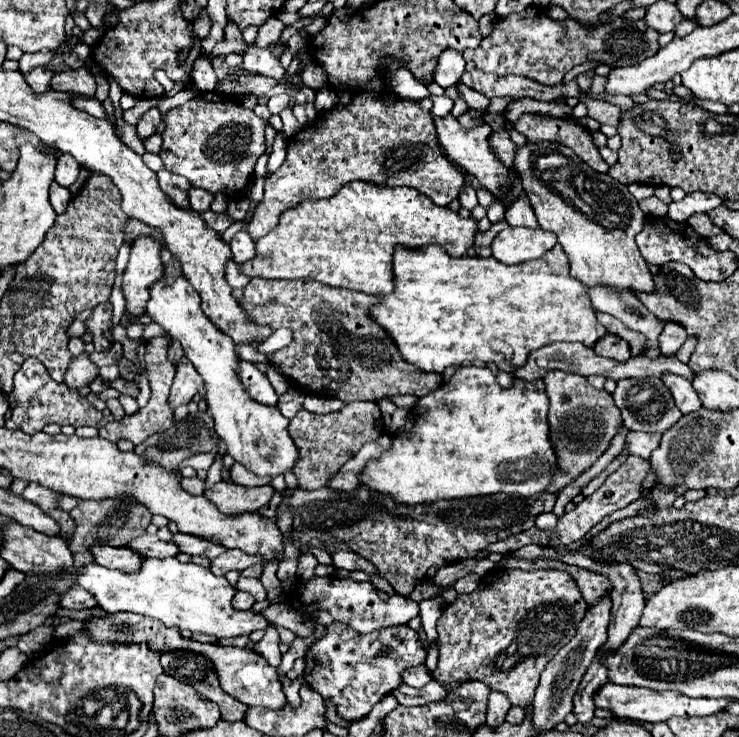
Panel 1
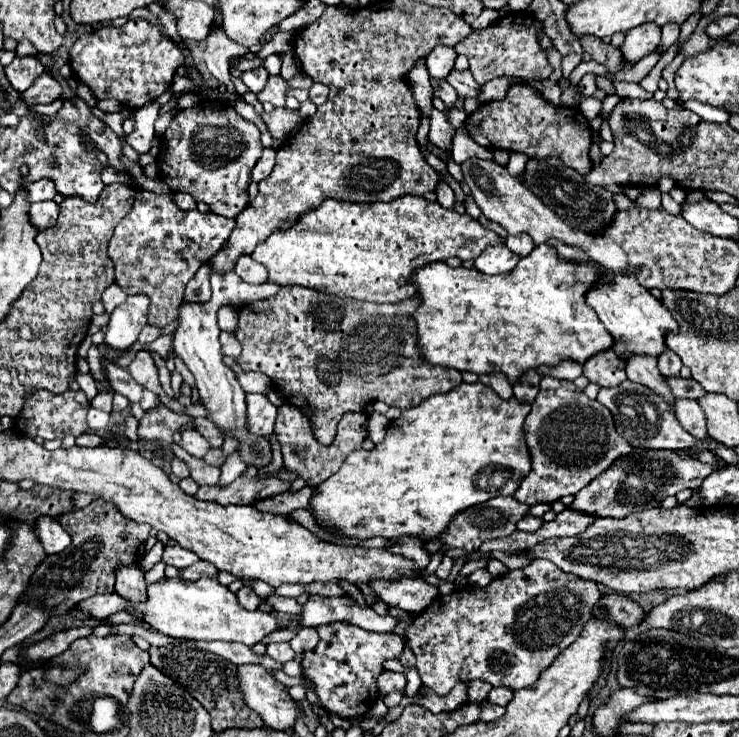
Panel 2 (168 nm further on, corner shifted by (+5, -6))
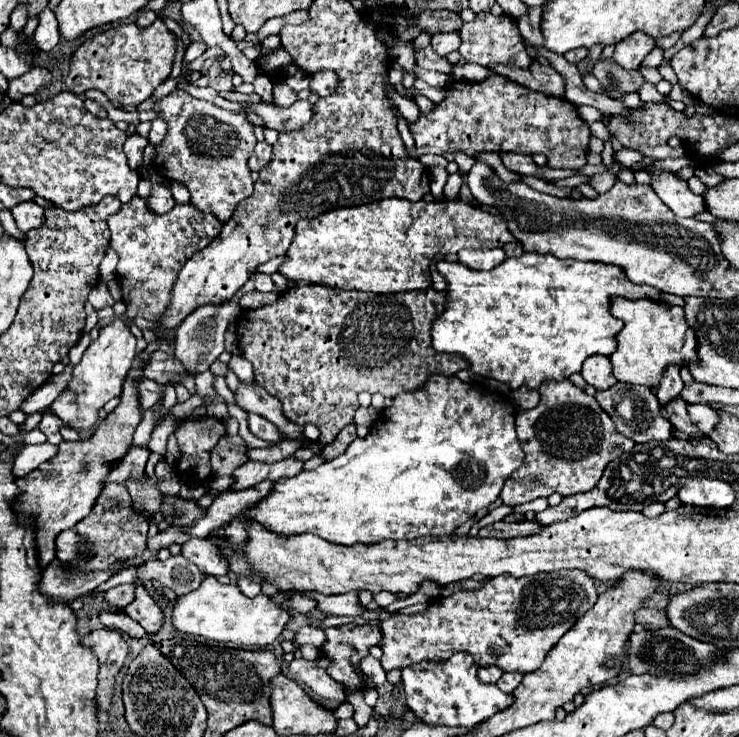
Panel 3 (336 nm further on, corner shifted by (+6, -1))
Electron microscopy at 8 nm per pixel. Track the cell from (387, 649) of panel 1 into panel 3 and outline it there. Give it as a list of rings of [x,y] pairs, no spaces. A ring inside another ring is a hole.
[[[348,623],[348,625],[338,625],[338,627],[326,629],[326,641],[320,647],[320,651],[326,659],[330,659],[330,665],[326,669],[328,675],[348,691],[362,691],[366,687],[366,683],[364,683],[364,673],[362,673],[360,661],[366,655],[370,655],[370,647],[378,645],[378,641],[382,641],[382,633],[380,633],[378,625]]]

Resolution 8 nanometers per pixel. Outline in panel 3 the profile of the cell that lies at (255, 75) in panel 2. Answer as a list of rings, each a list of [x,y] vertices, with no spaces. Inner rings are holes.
[[[264,71],[258,73],[258,77],[254,79],[252,85],[254,85],[254,91],[262,97],[262,101],[272,103],[272,79]]]

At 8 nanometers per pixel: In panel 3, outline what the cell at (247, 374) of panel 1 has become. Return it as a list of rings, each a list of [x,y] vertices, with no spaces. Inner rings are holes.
[[[248,413],[248,427],[256,437],[260,437],[264,441],[278,441],[280,439],[278,429],[268,419],[264,419],[262,415]]]

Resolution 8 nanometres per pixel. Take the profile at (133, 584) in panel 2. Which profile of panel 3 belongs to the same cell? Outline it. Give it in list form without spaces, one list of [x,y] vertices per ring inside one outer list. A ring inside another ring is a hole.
[[[136,581],[134,585],[136,585],[136,597],[124,611],[134,621],[138,621],[146,629],[146,633],[156,633],[160,629],[160,625],[162,625],[162,611],[156,605],[156,601],[150,597],[144,583]]]

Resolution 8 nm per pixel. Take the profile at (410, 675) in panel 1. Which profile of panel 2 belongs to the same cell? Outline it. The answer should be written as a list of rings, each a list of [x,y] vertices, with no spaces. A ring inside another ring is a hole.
[[[383,670],[383,672],[379,674],[379,694],[381,694],[381,696],[385,696],[385,694],[391,692],[391,690],[403,692],[405,686],[407,686],[407,680],[405,680],[405,676],[399,674],[399,672],[387,672],[387,670]]]

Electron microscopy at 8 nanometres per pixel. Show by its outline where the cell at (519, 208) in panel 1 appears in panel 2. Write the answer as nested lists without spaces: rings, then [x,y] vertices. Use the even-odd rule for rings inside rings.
[[[521,234],[521,236],[507,236],[505,246],[507,246],[511,252],[515,252],[517,256],[521,256],[521,258],[525,258],[525,256],[535,248],[535,244],[531,242],[531,238],[527,238],[527,234]]]

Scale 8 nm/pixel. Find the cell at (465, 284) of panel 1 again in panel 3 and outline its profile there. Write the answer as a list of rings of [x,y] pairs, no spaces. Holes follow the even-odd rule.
[[[524,253],[522,257],[514,257],[514,259],[506,259],[504,263],[500,263],[498,267],[494,267],[492,271],[472,271],[468,269],[466,265],[462,263],[448,263],[448,261],[438,261],[436,263],[436,269],[438,273],[446,279],[446,309],[440,317],[434,319],[432,323],[432,341],[434,341],[434,349],[438,353],[456,353],[456,355],[462,355],[468,363],[470,363],[470,369],[476,373],[476,375],[482,375],[482,377],[492,377],[492,379],[498,379],[502,383],[508,383],[512,389],[518,389],[522,385],[530,387],[530,389],[538,389],[540,383],[544,379],[568,379],[572,373],[578,373],[582,369],[582,363],[586,357],[590,355],[612,355],[614,353],[614,347],[616,347],[616,333],[622,329],[622,321],[614,319],[610,315],[610,297],[612,295],[620,295],[620,297],[630,297],[630,299],[640,299],[640,297],[650,297],[654,301],[660,301],[660,291],[654,289],[654,287],[648,287],[648,285],[636,285],[632,281],[626,279],[626,275],[622,273],[620,267],[616,265],[606,265],[606,263],[592,263],[592,261],[574,261],[574,259],[558,259],[554,257],[552,253]]]

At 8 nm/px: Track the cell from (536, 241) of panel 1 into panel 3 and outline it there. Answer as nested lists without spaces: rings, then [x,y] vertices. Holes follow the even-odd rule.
[[[486,249],[486,251],[460,251],[458,253],[458,261],[464,263],[466,267],[470,269],[478,269],[478,271],[490,271],[494,267],[498,267],[504,259],[506,259],[506,253],[502,249]]]

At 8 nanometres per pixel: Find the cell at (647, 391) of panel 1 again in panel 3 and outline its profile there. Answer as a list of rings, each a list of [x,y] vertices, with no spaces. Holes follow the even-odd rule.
[[[616,383],[614,387],[606,391],[596,391],[594,395],[602,409],[612,417],[618,433],[630,437],[634,443],[648,443],[648,441],[668,441],[674,439],[674,425],[666,417],[660,415],[658,397],[652,393],[652,389],[646,389],[644,385],[622,385]]]

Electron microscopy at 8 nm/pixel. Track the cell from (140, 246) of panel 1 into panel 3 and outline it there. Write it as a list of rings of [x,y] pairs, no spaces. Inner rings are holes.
[[[118,315],[110,325],[100,329],[98,339],[92,341],[90,347],[84,351],[80,363],[72,371],[68,391],[64,391],[50,405],[50,411],[56,413],[66,425],[70,425],[76,431],[92,427],[98,421],[98,409],[102,409],[110,399],[122,393],[122,385],[132,367],[134,357],[136,357],[136,337],[132,335],[124,315]]]

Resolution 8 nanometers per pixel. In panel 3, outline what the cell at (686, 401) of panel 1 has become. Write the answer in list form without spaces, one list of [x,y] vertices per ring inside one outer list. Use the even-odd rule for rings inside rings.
[[[688,405],[688,413],[690,413],[690,419],[694,421],[694,425],[704,435],[708,435],[714,429],[716,421],[718,421],[718,415],[708,405]]]

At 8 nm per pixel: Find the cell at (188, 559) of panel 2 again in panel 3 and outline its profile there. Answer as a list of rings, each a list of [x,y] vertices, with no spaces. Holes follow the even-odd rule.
[[[194,537],[194,539],[186,541],[186,545],[182,545],[182,557],[192,561],[206,575],[220,577],[220,575],[228,573],[228,563],[220,559],[220,551],[208,539]]]

